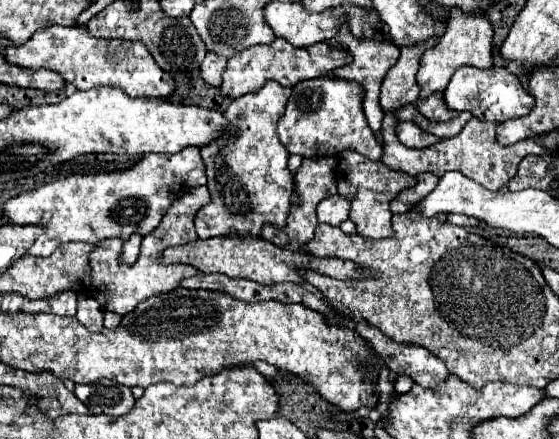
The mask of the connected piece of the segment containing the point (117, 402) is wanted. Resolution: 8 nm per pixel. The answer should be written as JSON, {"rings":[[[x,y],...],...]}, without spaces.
{"rings":[[[100,380],[94,384],[76,384],[76,398],[88,406],[92,414],[108,414],[108,416],[124,416],[134,406],[134,396],[130,388]]]}

